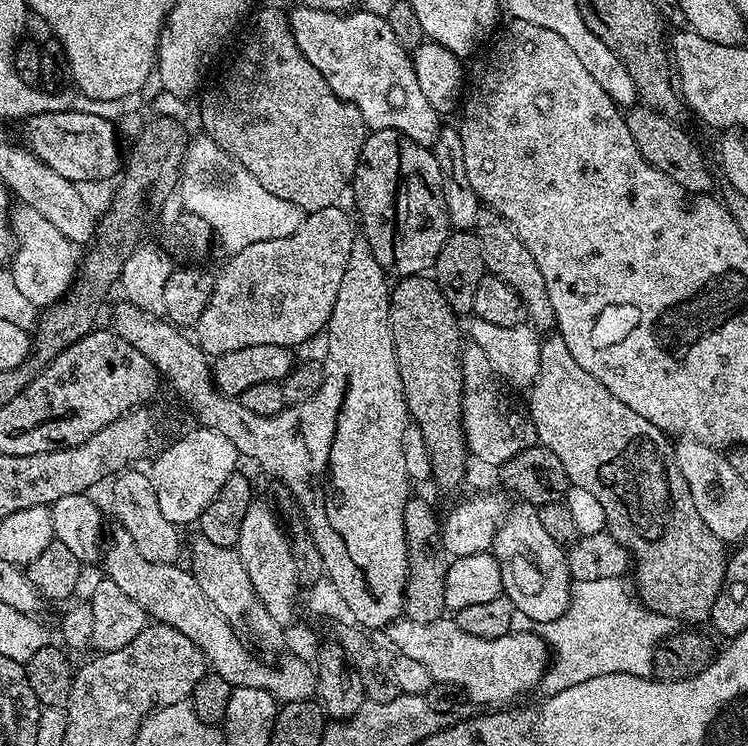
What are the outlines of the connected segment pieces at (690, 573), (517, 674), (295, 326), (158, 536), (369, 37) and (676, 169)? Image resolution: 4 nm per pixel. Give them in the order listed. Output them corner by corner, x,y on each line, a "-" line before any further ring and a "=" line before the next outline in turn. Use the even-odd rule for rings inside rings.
548,334
541,339
538,372
538,378
527,393
532,428
540,439
537,441
554,450
566,469
569,485
582,487
598,498
605,514
606,531
628,551
634,572
636,568
634,591
640,603
669,616
674,622
689,620
692,623
689,625
696,626
699,620
707,621
722,590
726,545
710,534
710,526
702,522
702,514
694,507
690,486
676,465
673,445
668,445
669,437
658,426
646,422
642,414
634,414
630,406
618,402
594,374
586,374
586,370
574,362
574,354
570,354
566,342
558,334
=
401,618
396,620
394,623
388,625
386,629
386,635
388,635
388,640
393,644
395,651
397,653
406,654
406,658
414,658
414,662
418,662
422,666
426,666
426,670
430,673
433,681
437,684
453,684
460,688
461,693
465,697
468,696
476,704
488,704
484,706
508,706
519,698
523,692
528,692
533,688
533,690
539,689
540,680
544,677
544,673
548,670
548,665
550,663
550,645
547,640
544,639
543,635
537,634
536,636
532,632
519,632
519,630
513,630
508,633
508,635
502,638
474,638
474,634
466,634
466,630
462,630
457,626
455,619
452,618
441,618
430,622
429,624
423,624
422,622
414,622
407,618
=
333,206
309,212
294,234
254,242
227,257
224,269
215,273
210,302
194,326
194,339
205,354
215,358
246,346
282,346
292,350
295,344
304,344
311,336
319,332
321,335
327,329
334,298
338,298
338,286
342,286
342,273
346,271
346,262
350,258
350,246
358,239
357,233
352,233
353,217
348,217
342,209
=
125,470
111,481
112,484
112,512
116,515
115,523
126,530
126,534
130,534
130,538
134,541
134,550
138,550
138,554
142,554
142,558
147,558
149,562
158,562
159,564
174,564
181,558
180,556
180,532
181,529
177,525
170,523
162,514
162,510
158,507
158,494
154,494
154,482
151,475
147,471
132,472
136,470
=
293,7
293,12
287,13
288,25
292,28
294,38
298,42
298,50
302,50
302,54
306,58
306,62
310,62
310,66
314,66
314,70
318,70
318,74
322,74
322,78
326,78
326,82
330,86
330,90
334,90
334,94
339,100
351,100
354,107
362,114
364,123
369,129
389,128
390,130
398,130
402,134
406,134
414,142
419,144
431,145
438,138
442,127
442,116
434,110
434,106
430,106
430,102
426,98
426,94
422,94
422,86
418,86
418,74
414,74
414,66
410,52
399,44
398,38
395,37
394,31
388,25
387,19
383,15
380,16
376,12
356,12
357,10
349,10
343,14
338,12
327,12
326,10
314,10
313,8
=
643,106
633,107
631,111
627,113
626,119
630,126
630,134
642,154
642,158
646,158
646,162
650,166
662,170
662,174
666,174
666,178
678,182
678,186
682,186
687,192
693,194
708,194
713,191
712,172
708,169
708,164
704,161
704,156
700,153
699,146
679,128
681,125
677,123
677,121
671,120
670,117
663,116
657,112
652,112
649,108

